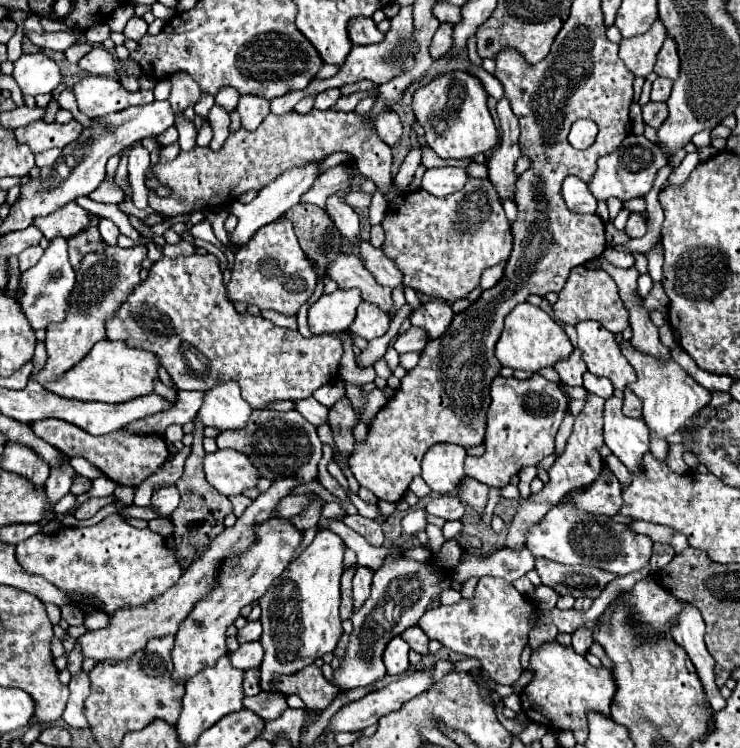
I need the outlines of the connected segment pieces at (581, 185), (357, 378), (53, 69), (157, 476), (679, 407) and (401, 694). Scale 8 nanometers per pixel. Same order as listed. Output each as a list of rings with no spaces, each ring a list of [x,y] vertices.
[[[569,176],[563,182],[563,198],[567,208],[577,214],[595,214],[597,210],[597,200],[593,200],[589,186],[575,176]]]
[[[342,336],[344,353],[339,364],[338,375],[341,381],[348,384],[364,385],[374,382],[376,378],[375,370],[372,366],[359,369],[355,363],[354,352],[352,350],[353,341],[347,336]]]
[[[45,52],[23,54],[15,62],[13,78],[21,86],[23,96],[51,94],[61,82],[61,70]]]
[[[183,448],[181,452],[177,452],[177,454],[173,456],[173,462],[165,462],[165,464],[163,464],[153,476],[149,476],[145,482],[153,484],[153,488],[155,488],[155,486],[163,486],[163,484],[175,484],[175,482],[181,478],[181,474],[183,474],[183,464],[185,464],[189,452],[191,452],[191,448]]]
[[[623,340],[619,348],[621,348],[621,354],[635,368],[637,380],[629,384],[629,388],[643,402],[643,420],[651,430],[651,452],[655,454],[655,458],[665,462],[667,446],[669,446],[665,442],[665,436],[677,432],[681,426],[687,424],[691,416],[695,416],[703,406],[707,406],[711,400],[711,392],[705,390],[699,382],[695,382],[695,378],[689,372],[685,372],[679,364],[675,364],[673,358],[655,360],[653,356],[645,356],[643,352],[637,352],[637,348],[633,348],[631,342],[627,340]]]
[[[425,666],[425,668],[419,668],[415,674],[411,676],[405,676],[397,682],[391,682],[389,686],[381,688],[381,690],[375,690],[375,692],[369,692],[367,696],[363,696],[361,700],[355,700],[347,706],[343,706],[333,718],[331,718],[331,728],[337,730],[337,732],[355,732],[355,730],[365,730],[367,726],[373,726],[377,724],[377,720],[389,712],[395,712],[397,708],[401,708],[401,704],[405,704],[407,700],[419,696],[421,692],[429,690],[433,686],[433,666]]]

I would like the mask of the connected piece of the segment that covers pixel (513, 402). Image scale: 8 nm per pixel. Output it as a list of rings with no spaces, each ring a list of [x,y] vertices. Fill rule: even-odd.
[[[533,374],[527,380],[497,376],[491,382],[491,406],[487,412],[485,454],[465,460],[465,474],[487,486],[507,486],[513,474],[525,466],[537,466],[555,450],[555,434],[563,420],[567,398],[559,384]]]

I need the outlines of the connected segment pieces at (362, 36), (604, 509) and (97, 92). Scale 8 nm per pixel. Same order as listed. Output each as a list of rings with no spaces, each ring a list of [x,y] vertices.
[[[355,18],[349,22],[349,38],[353,44],[377,44],[383,40],[383,32],[377,30],[371,18]]]
[[[605,474],[605,476],[599,476],[587,490],[577,492],[573,500],[579,510],[615,516],[619,514],[619,508],[621,508],[621,488],[615,476]]]
[[[103,76],[83,78],[73,86],[73,92],[77,98],[79,110],[89,118],[121,112],[137,104],[151,104],[155,100],[151,90],[127,92],[115,78],[103,78]]]

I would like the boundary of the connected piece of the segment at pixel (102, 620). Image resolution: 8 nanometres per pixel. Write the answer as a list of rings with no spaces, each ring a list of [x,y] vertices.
[[[93,612],[85,616],[85,626],[87,630],[97,630],[97,628],[107,628],[109,626],[109,614],[105,612]]]

